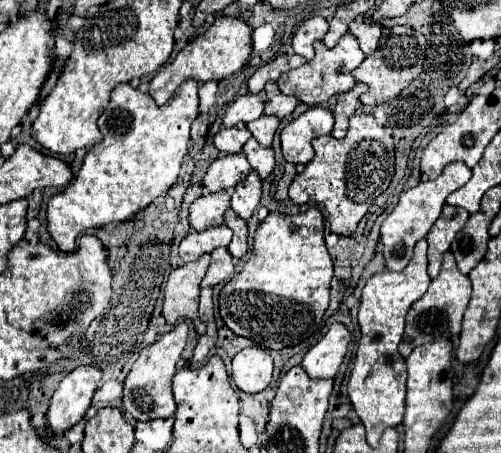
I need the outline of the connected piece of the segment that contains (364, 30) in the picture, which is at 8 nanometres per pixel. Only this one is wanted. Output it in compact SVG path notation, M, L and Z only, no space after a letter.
M353 21L351 25L349 25L349 33L353 33L357 39L359 39L359 43L361 43L361 51L365 53L365 55L371 55L373 51L375 51L375 47L377 47L377 41L379 41L379 37L381 37L381 25L369 25L369 23L359 23L359 21Z

